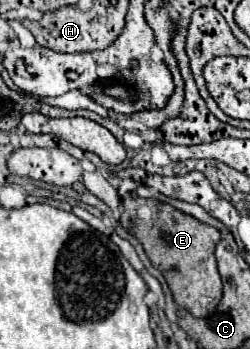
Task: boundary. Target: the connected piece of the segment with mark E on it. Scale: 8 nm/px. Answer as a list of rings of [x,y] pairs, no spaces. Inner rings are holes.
[[[130,197],[124,201],[124,211],[118,221],[142,243],[152,265],[166,277],[174,301],[180,307],[188,309],[194,317],[206,317],[214,311],[214,307],[222,299],[222,279],[218,275],[214,259],[214,249],[220,241],[220,233],[214,227],[202,225],[194,217],[184,215],[170,205],[140,197]],[[204,299],[208,299],[210,303],[204,305]]]

